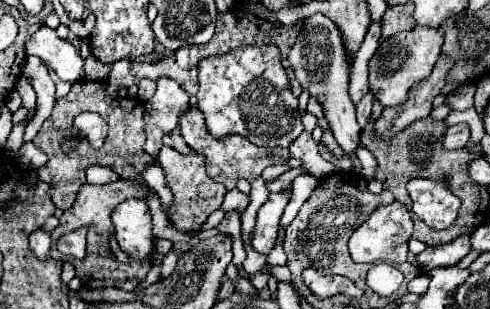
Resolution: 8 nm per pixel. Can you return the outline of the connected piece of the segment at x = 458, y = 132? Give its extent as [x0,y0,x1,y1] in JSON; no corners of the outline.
[444,123,470,149]

